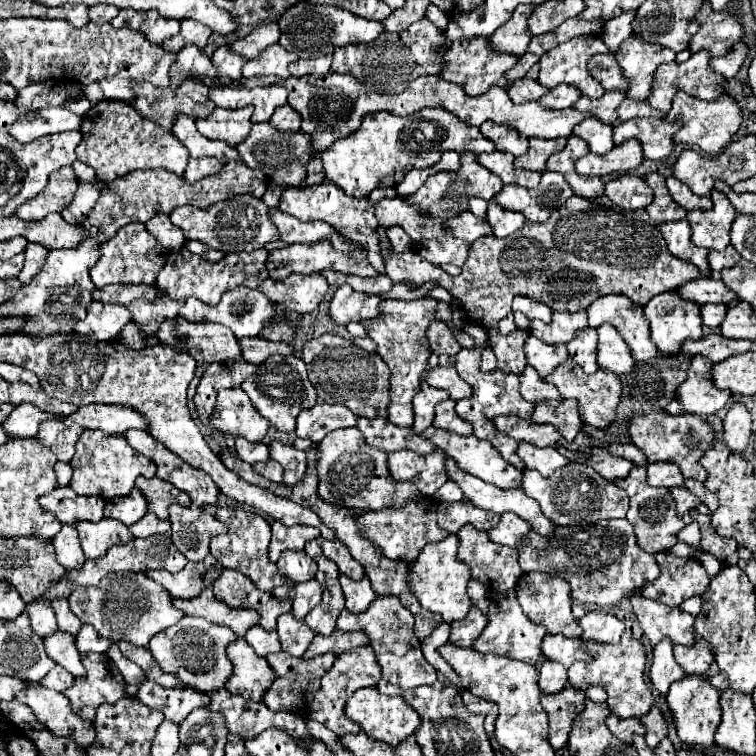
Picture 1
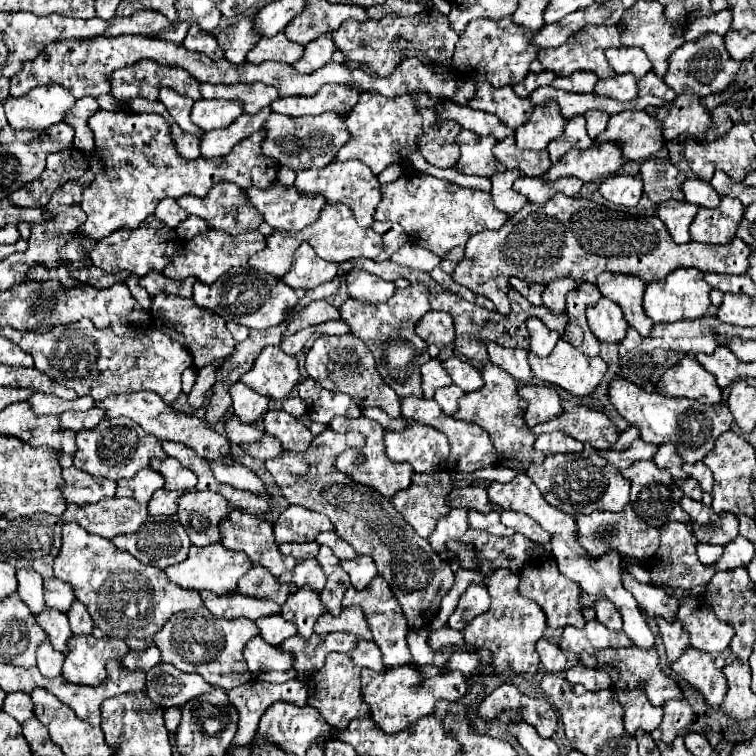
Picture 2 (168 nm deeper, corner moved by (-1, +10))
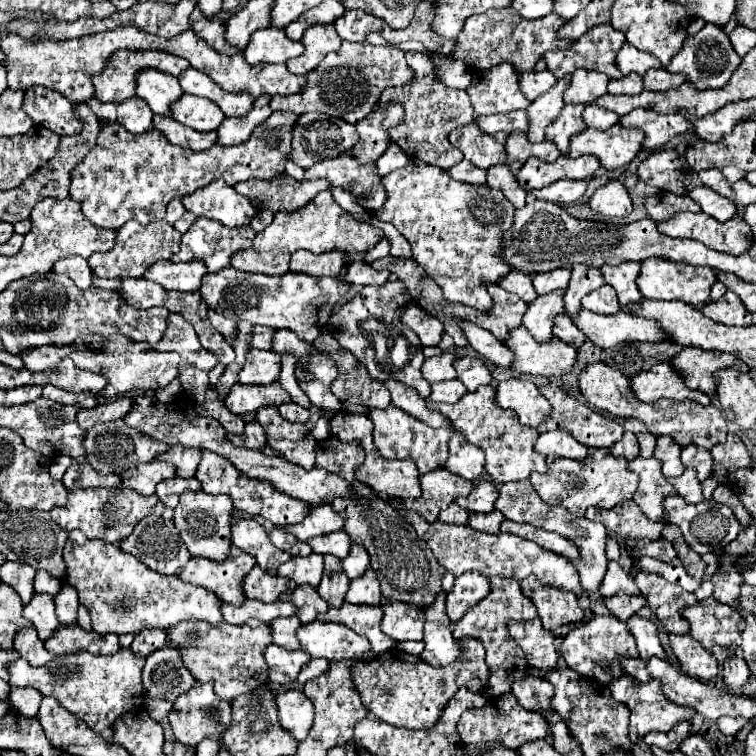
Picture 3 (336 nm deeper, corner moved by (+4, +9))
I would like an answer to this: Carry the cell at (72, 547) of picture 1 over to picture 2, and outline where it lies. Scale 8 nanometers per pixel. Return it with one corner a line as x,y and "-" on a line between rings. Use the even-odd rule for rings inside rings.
73,522
63,524
63,548
53,568
57,578
73,586
75,596
83,600
95,626
111,638
153,638
173,614
203,606
199,592
173,584
163,570
141,564
111,540
89,534

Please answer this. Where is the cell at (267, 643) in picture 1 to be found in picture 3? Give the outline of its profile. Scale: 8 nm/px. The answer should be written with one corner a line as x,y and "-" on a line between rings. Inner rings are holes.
284,617
284,619
274,619
270,621
270,629
274,633
274,645
284,647
284,649
300,649
298,639
296,639
296,629
300,627
298,617

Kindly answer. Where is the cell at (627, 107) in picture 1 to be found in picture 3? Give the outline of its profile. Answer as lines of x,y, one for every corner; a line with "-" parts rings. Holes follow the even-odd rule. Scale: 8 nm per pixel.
650,69
642,79
644,79
646,89
656,91
656,93
664,93
666,89
678,87
678,85
682,85
686,81
682,75
668,73
666,69

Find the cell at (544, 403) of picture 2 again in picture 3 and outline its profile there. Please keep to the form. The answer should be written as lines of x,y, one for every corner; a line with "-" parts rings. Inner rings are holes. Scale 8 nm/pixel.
508,379
496,385
496,403
504,409
516,411
518,419
526,427
538,427
544,423
552,409
540,389
532,381

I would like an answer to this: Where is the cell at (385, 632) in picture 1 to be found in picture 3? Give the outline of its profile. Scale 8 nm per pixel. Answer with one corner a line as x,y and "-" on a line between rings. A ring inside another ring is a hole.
368,569
362,577
350,581
350,589
346,593
346,601
378,607
380,605
380,599
382,599
380,585
378,585
376,573
372,569

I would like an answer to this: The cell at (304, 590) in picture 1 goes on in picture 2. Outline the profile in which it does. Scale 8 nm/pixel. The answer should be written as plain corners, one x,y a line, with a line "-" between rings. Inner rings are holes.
309,558
309,560
303,560
299,562
293,572
291,572
291,582
297,584
299,588
301,586
311,586
315,588
317,592
323,590
323,584
325,584
325,572
319,568
319,562
315,558

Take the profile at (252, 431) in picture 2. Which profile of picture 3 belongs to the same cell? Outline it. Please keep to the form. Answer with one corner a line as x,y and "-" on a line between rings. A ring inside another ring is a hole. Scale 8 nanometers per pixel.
172,313
168,315
168,327
166,327
166,333
162,337
162,341
158,341
154,345
154,349
160,349
160,351
166,351
166,349
172,349
176,353
180,353
180,369
178,369
178,377
182,381
182,387
184,387
184,395
190,397
192,405
194,405
194,411
204,415
204,417
210,417
210,419
216,419
228,433
234,433
234,435
242,435
244,431
244,421
242,417
230,413
224,405
224,401
218,397
218,393
214,389
210,389
210,383
208,383
208,371
218,363
218,355
216,353
210,353
208,349
202,349
196,333
194,333
194,327
180,315

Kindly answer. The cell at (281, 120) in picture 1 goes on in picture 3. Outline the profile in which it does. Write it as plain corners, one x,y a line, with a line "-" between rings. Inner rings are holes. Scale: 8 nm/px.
342,41
342,47
336,53
328,53
324,57
324,61
308,73
308,87
296,95
286,95
286,97
272,97
270,107
272,111
292,111
292,113
310,113
310,111
318,111
318,113
330,113
330,117
342,117
350,123
360,121
362,117
366,117
374,105
380,99
380,93
386,87
392,85
404,85
412,79
412,71
404,61
404,51
400,49
392,49
392,47
374,47
370,43
348,43

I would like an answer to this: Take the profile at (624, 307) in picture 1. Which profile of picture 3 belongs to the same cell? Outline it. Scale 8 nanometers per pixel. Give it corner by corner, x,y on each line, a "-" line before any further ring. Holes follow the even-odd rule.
634,261
622,263
618,267
612,267
612,265
602,267
604,283
614,287
618,301
620,301
620,309
630,315
632,315
630,305
640,305
640,301
642,301
642,295
636,287
638,273
640,273
640,263
634,263

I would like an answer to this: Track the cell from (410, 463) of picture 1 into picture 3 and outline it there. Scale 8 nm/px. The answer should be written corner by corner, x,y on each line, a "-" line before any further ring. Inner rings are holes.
388,405
386,409
368,409
374,423
374,445
386,459
412,459
420,473
442,469
448,459
448,439
450,429
432,429
420,419
408,415
406,411

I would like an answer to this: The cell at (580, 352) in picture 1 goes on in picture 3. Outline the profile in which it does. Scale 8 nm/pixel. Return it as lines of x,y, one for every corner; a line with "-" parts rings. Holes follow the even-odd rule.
574,265
572,267
572,279
568,285
568,291
564,295
564,311
568,317
578,317
580,301
586,293
596,291
604,285
600,269
594,267
584,267
584,265

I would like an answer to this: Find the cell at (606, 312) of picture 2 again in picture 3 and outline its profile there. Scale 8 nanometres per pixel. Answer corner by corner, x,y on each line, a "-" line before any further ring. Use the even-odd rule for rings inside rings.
602,285
594,293
588,293
582,299
582,307
592,311
592,313
602,313
602,315
614,315
614,313
620,311
616,293
614,293
614,289
610,285

